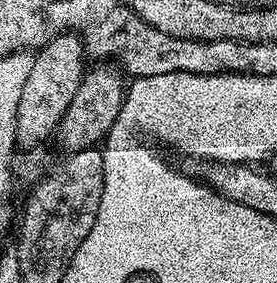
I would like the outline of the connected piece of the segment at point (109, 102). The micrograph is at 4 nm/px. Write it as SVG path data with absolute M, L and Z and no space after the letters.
M96 64L93 70L92 67L85 69L84 79L78 84L78 92L74 92L74 100L70 100L70 108L66 108L66 116L62 116L58 127L59 149L67 152L99 147L118 118L125 91L125 75L115 65Z

